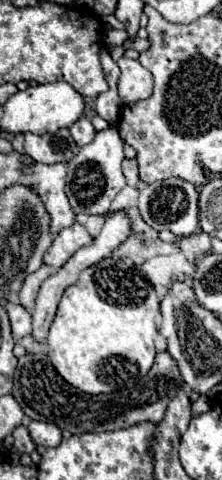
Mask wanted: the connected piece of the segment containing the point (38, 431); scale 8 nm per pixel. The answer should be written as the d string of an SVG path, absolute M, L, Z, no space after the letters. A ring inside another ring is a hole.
M32 420L28 424L28 430L30 430L30 436L32 440L38 444L38 446L44 446L44 448L50 448L50 446L56 446L60 444L62 440L62 432L56 424L46 424L46 422L36 422Z

